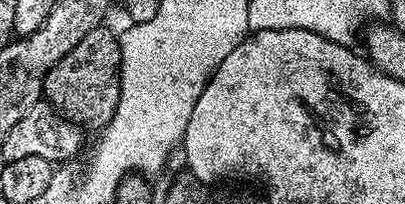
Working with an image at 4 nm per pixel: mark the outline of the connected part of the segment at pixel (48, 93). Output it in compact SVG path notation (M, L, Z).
M108 27L90 31L46 75L43 100L50 102L58 113L73 121L81 130L103 131L110 123L120 98L120 39Z

